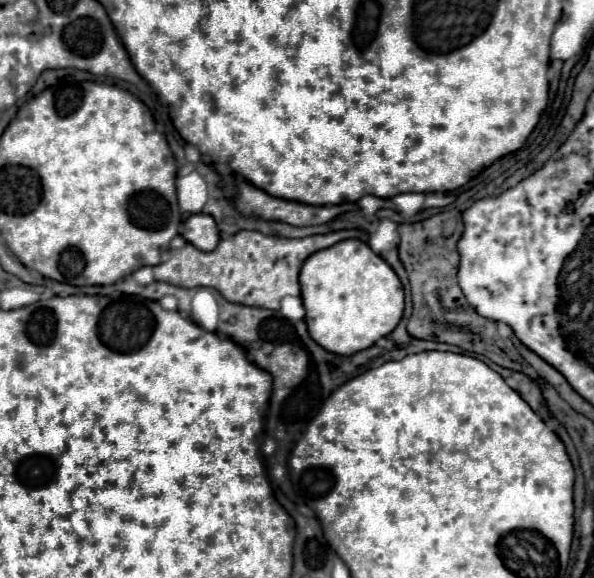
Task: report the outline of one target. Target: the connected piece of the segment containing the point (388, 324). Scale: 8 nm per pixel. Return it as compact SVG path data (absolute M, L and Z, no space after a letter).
M341 240L331 248L323 248L311 254L301 268L299 284L301 284L301 300L307 312L305 322L311 338L327 352L335 352L339 356L351 356L355 352L373 346L379 338L393 332L393 328L399 324L403 316L405 294L397 274L361 240Z

